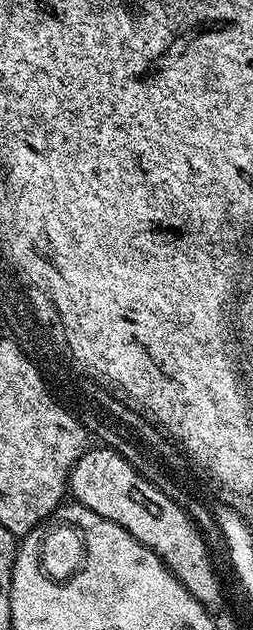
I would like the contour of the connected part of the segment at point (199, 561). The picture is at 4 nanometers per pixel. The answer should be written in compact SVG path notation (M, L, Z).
M105 445L98 448L100 448L99 451L96 449L87 450L86 454L80 457L80 461L72 469L68 491L73 502L81 503L83 507L92 509L92 513L123 527L129 535L136 537L136 541L140 541L142 546L152 549L161 557L162 562L172 572L174 578L182 582L184 589L188 589L188 593L196 594L206 602L214 602L214 599L218 598L217 584L220 582L220 575L214 572L210 551L206 548L205 541L202 540L203 532L198 527L192 529L182 514L166 502L160 489L139 475L124 457Z

